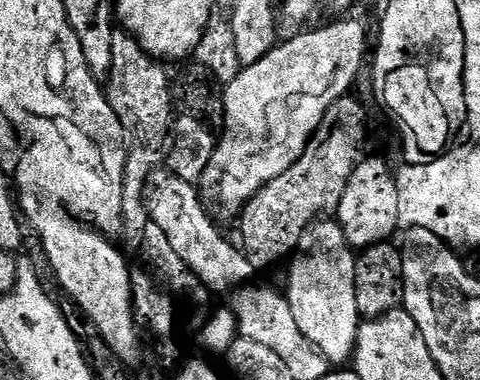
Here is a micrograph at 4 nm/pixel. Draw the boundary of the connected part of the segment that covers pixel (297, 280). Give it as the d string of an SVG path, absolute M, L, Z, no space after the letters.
M320 220L303 233L298 251L290 263L291 279L287 282L285 297L289 308L293 308L297 328L305 332L331 364L350 363L357 344L361 319L355 295L356 257L356 251L347 242L338 221Z

